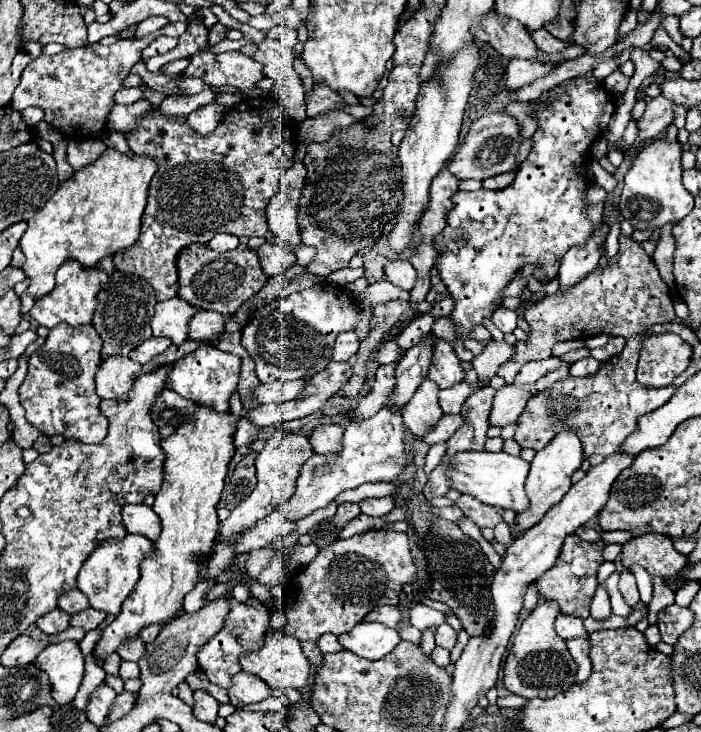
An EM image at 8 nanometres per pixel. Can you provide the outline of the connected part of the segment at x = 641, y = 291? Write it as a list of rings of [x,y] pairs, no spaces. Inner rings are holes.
[[[621,236],[619,238],[619,262],[593,270],[585,280],[575,284],[569,292],[557,292],[545,296],[537,304],[525,310],[525,320],[531,326],[529,340],[517,342],[513,358],[499,368],[499,376],[511,384],[523,364],[551,356],[551,346],[563,340],[577,340],[595,334],[631,338],[645,330],[645,326],[657,322],[673,322],[673,302],[669,298],[669,286],[661,280],[653,260],[641,248],[639,242]]]

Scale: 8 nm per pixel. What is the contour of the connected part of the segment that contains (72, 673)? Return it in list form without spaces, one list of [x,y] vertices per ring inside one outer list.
[[[65,640],[51,644],[35,658],[35,664],[43,672],[47,672],[57,704],[69,704],[75,698],[83,680],[85,658],[79,648],[79,642]]]

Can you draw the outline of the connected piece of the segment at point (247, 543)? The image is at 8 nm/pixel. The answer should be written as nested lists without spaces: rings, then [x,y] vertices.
[[[279,510],[271,512],[271,516],[259,520],[259,524],[255,524],[253,530],[249,530],[243,540],[239,540],[237,544],[237,552],[251,552],[263,546],[269,546],[271,542],[275,542],[277,538],[285,536],[285,534],[293,534],[297,528],[295,520],[287,520]]]

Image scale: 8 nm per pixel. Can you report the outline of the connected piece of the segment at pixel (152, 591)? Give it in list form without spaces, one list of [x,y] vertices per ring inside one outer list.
[[[201,406],[195,412],[195,418],[185,422],[175,430],[173,436],[161,442],[165,450],[165,476],[163,486],[155,494],[153,510],[161,518],[163,530],[155,540],[157,554],[143,560],[141,564],[141,580],[137,582],[131,596],[123,602],[119,616],[103,630],[101,640],[93,648],[95,662],[105,662],[109,654],[117,652],[119,644],[139,638],[139,632],[151,624],[165,626],[169,620],[175,620],[183,614],[183,598],[191,588],[195,588],[199,580],[201,568],[205,562],[201,556],[211,556],[217,532],[217,504],[221,498],[221,490],[225,486],[227,464],[235,454],[233,432],[237,426],[237,418],[231,412],[217,414],[207,406]]]

